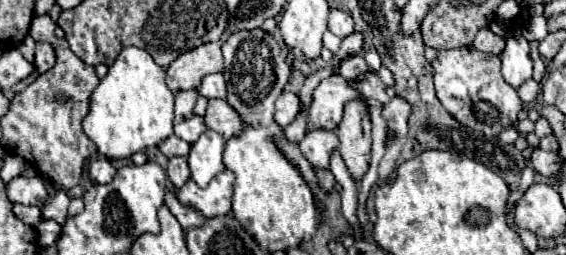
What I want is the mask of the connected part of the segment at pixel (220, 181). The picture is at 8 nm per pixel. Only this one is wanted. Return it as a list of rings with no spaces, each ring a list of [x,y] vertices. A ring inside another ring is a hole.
[[[222,171],[216,175],[208,187],[198,187],[192,179],[176,191],[176,197],[182,205],[188,205],[200,211],[206,219],[216,215],[228,215],[232,209],[232,185],[234,175],[232,171]]]

